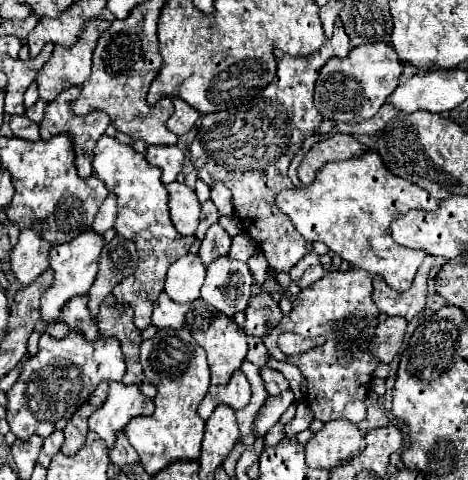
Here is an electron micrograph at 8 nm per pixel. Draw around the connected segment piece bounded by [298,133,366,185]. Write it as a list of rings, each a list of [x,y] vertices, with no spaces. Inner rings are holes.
[[[334,133],[332,137],[318,141],[316,145],[310,147],[310,151],[304,155],[300,167],[298,167],[298,179],[308,185],[314,181],[316,171],[320,165],[328,161],[342,161],[342,159],[352,159],[358,157],[366,151],[362,143],[358,143],[352,135],[346,133]]]

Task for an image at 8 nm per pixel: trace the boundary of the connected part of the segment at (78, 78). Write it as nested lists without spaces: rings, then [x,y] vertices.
[[[90,19],[84,23],[84,29],[82,33],[78,35],[80,39],[70,45],[70,47],[62,47],[62,45],[54,45],[54,51],[50,55],[50,59],[46,61],[44,69],[38,71],[36,75],[36,83],[38,83],[38,93],[42,99],[46,101],[52,101],[58,97],[60,91],[72,87],[72,85],[82,85],[88,77],[90,77],[90,63],[92,63],[92,51],[94,51],[94,45],[96,45],[96,37],[100,33],[104,33],[106,29],[110,27],[110,21],[106,19]]]

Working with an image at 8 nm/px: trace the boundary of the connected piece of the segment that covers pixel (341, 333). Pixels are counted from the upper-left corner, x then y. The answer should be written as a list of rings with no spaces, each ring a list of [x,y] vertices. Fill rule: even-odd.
[[[364,269],[328,271],[320,281],[300,289],[292,299],[292,311],[284,317],[280,327],[272,329],[268,341],[270,355],[278,361],[294,363],[308,381],[306,403],[310,405],[314,419],[328,423],[332,419],[348,419],[360,423],[366,415],[366,395],[370,391],[372,375],[380,361],[370,353],[374,333],[378,327],[378,315],[372,301],[372,275]],[[284,331],[294,331],[302,337],[326,337],[326,343],[314,347],[302,355],[284,355],[276,343],[276,337]]]

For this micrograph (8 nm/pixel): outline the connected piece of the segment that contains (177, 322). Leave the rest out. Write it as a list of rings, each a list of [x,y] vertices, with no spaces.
[[[164,291],[156,297],[156,301],[152,303],[154,307],[154,313],[152,313],[152,325],[160,327],[160,329],[166,329],[166,327],[172,327],[172,329],[180,329],[184,325],[184,315],[188,311],[188,303],[176,303],[172,301]]]

